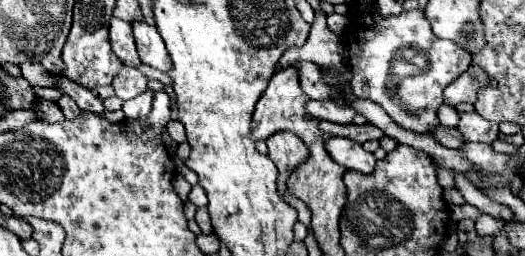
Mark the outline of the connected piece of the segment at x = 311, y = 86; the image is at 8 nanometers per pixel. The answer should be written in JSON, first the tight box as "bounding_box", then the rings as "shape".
{"bounding_box":[294,61,330,99],"shape":[[[298,61],[298,63],[294,63],[294,67],[298,69],[300,87],[310,99],[328,99],[330,97],[330,87],[326,87],[322,83],[322,73],[320,73],[318,65],[314,65],[310,61]]]}

